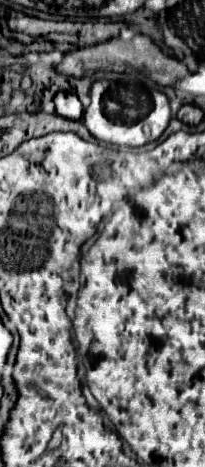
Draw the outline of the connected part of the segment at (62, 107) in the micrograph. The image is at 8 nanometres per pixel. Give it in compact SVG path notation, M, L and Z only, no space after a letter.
M57 92L55 96L55 110L59 116L65 116L69 120L77 120L83 114L83 106L73 92Z

